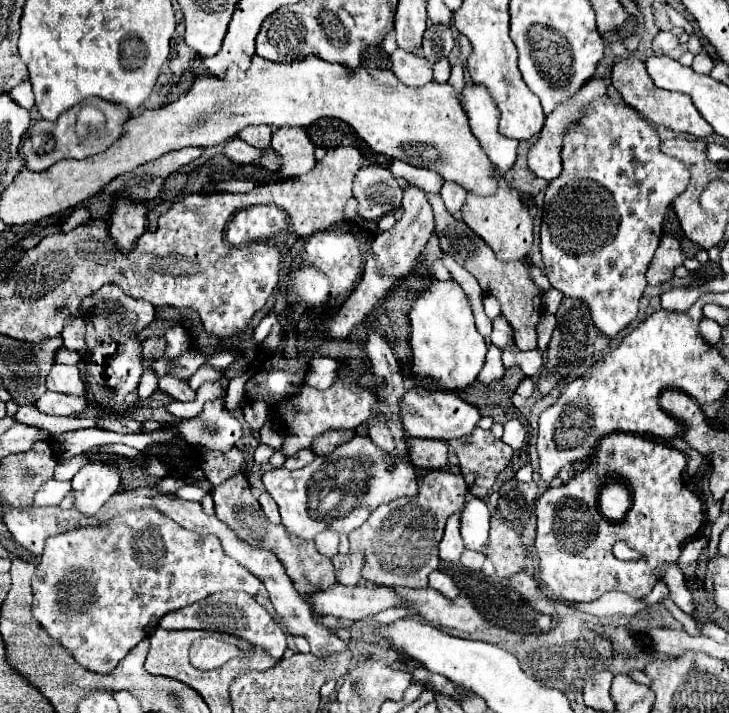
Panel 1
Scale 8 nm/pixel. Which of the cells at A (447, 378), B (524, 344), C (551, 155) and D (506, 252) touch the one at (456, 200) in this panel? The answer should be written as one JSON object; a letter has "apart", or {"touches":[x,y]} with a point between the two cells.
{"A":"apart","B":{"touches":[444,205]},"C":"apart","D":{"touches":[465,202]}}

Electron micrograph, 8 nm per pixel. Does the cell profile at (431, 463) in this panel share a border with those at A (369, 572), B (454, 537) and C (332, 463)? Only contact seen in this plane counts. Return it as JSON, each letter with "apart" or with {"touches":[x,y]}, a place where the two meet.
{"A":{"touches":[437,469]},"B":"apart","C":{"touches":[411,461]}}

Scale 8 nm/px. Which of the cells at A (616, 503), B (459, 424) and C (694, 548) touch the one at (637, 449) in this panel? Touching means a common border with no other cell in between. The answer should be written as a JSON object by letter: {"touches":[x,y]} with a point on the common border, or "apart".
{"A":{"touches":[627,510]},"B":"apart","C":{"touches":[683,546]}}

